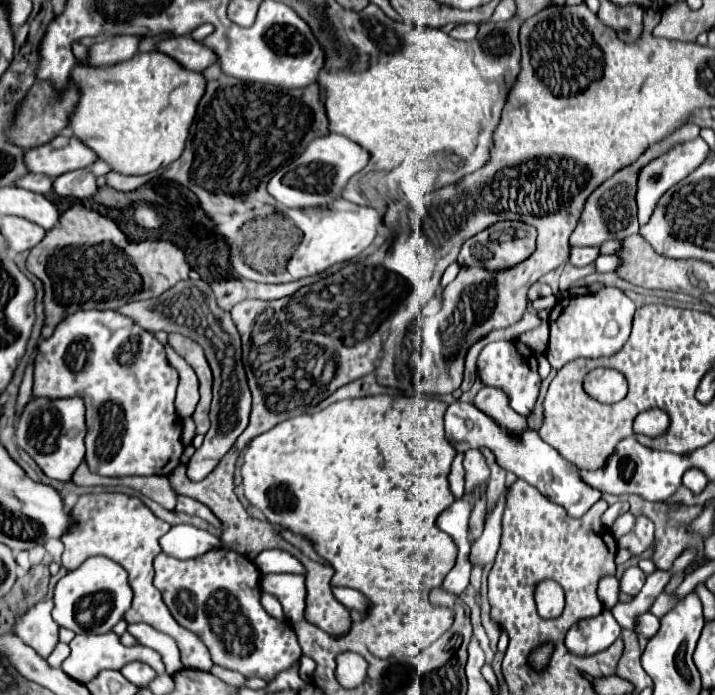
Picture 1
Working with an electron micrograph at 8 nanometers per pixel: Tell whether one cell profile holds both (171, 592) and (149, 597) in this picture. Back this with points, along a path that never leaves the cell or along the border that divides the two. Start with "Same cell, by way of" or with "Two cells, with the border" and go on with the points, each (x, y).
Two cells, with the border (162, 552), (153, 562), (155, 569), (154, 587), (162, 594), (163, 602), (170, 610), (172, 617), (184, 629), (192, 631), (200, 639)

